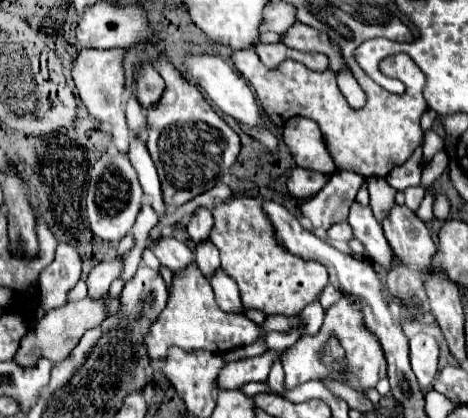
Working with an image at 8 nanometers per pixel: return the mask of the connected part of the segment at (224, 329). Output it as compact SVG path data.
M194 265L194 269L186 273L186 281L178 281L178 277L174 277L174 289L168 297L168 305L164 313L158 317L158 321L154 321L150 337L146 337L146 345L150 349L150 357L156 361L164 361L168 357L170 347L180 347L188 353L200 349L212 353L226 353L234 347L244 347L254 343L262 331L264 333L290 331L296 325L298 325L296 317L266 317L264 327L258 327L246 315L224 313L216 305L210 283L206 281L206 277L202 277L202 273L198 273L198 267Z

